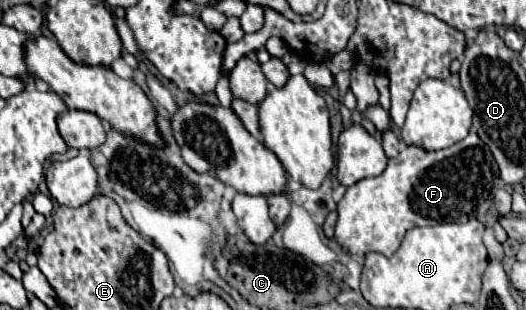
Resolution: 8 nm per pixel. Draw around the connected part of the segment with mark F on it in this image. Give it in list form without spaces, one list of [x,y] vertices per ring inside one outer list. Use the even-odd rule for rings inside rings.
[[[474,132],[438,152],[406,146],[396,158],[388,160],[388,168],[380,176],[364,178],[346,188],[344,198],[338,202],[334,240],[352,256],[366,256],[368,252],[392,256],[406,230],[442,222],[468,222],[482,204],[492,200],[496,188],[496,162]]]

